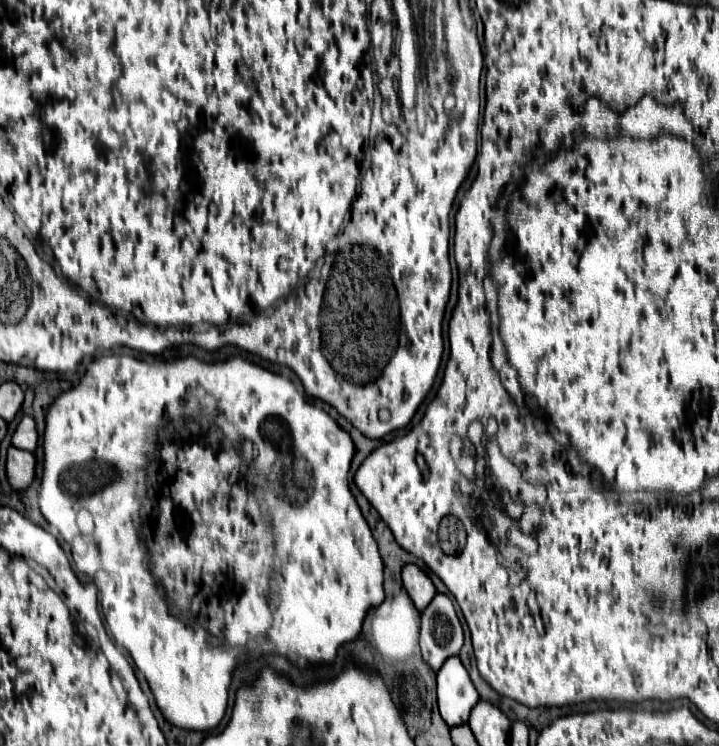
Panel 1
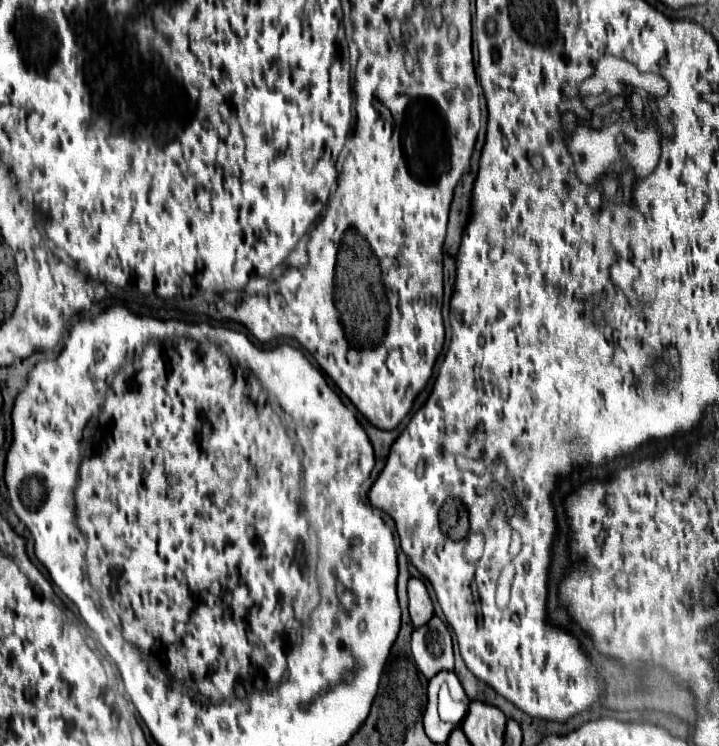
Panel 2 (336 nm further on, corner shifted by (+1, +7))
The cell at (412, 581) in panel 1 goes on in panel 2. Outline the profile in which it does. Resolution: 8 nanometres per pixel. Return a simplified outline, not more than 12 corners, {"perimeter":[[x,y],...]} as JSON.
{"perimeter":[[410,578],[412,624],[420,628],[434,616],[424,582]]}

